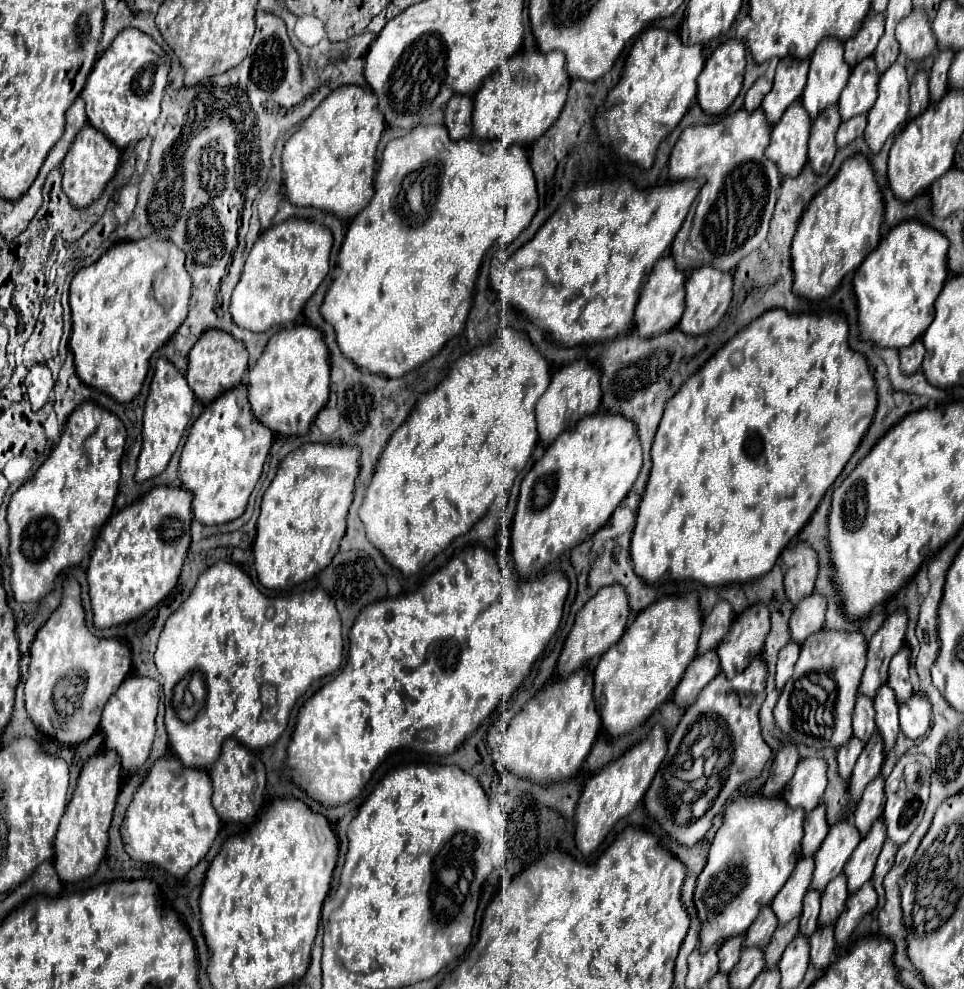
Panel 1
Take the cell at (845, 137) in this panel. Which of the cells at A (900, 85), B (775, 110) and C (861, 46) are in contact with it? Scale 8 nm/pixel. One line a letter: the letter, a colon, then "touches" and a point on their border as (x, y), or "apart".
A: touches (865, 126)
B: apart
C: apart

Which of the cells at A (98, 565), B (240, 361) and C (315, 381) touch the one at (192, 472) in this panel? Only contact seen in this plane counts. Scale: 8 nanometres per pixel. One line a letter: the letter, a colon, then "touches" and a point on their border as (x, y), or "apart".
A: touches (191, 500)
B: touches (224, 393)
C: touches (255, 414)

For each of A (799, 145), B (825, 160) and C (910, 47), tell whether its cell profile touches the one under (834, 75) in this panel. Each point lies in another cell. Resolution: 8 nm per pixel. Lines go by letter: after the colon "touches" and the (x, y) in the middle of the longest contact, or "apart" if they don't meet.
A: touches (805, 110)
B: touches (823, 110)
C: apart

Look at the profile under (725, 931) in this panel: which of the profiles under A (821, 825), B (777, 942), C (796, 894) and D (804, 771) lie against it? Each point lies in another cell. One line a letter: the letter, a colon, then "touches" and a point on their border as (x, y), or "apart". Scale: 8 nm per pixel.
A: touches (802, 835)
B: apart
C: touches (785, 882)
D: touches (790, 805)

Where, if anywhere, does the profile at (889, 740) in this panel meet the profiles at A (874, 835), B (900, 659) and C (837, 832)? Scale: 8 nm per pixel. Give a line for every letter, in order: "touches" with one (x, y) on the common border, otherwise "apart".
A: apart
B: touches (893, 692)
C: apart

